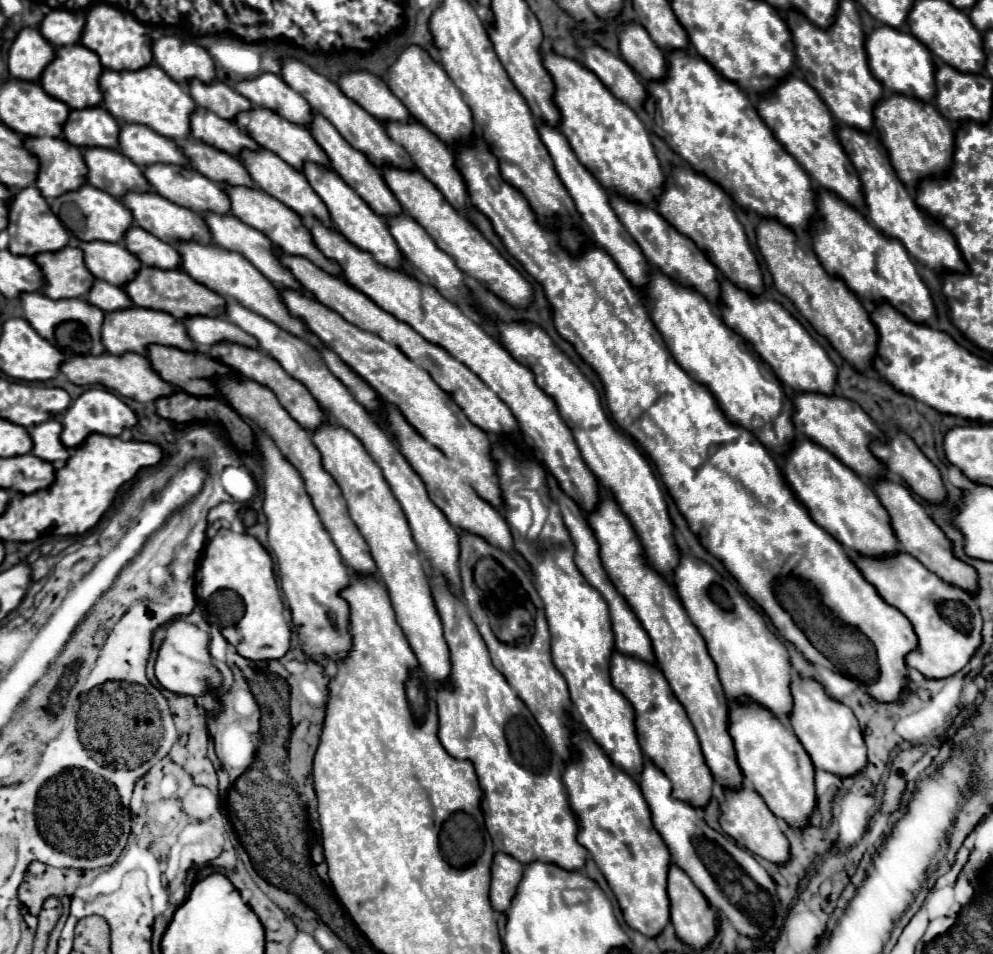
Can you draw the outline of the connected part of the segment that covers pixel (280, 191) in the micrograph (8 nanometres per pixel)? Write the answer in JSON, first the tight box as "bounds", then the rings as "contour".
{"bounds":[237,148,331,226],"contour":[[[257,148],[257,150],[241,150],[241,154],[237,156],[239,162],[247,168],[251,180],[255,182],[257,188],[261,188],[263,192],[267,192],[269,196],[277,198],[279,202],[283,202],[285,206],[289,206],[293,212],[297,212],[301,218],[305,216],[317,216],[323,224],[331,226],[329,220],[329,212],[327,206],[323,204],[323,200],[317,196],[317,192],[309,186],[307,178],[303,176],[303,172],[295,170],[293,166],[289,166],[287,162],[283,162],[277,154],[265,150],[265,148]]]}

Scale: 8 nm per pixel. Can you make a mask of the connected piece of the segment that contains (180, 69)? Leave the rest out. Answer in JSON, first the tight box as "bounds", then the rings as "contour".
{"bounds":[151,36,215,84],"contour":[[[161,36],[151,44],[153,60],[175,80],[187,84],[191,78],[213,82],[215,68],[207,50],[199,44],[185,42],[179,36]]]}

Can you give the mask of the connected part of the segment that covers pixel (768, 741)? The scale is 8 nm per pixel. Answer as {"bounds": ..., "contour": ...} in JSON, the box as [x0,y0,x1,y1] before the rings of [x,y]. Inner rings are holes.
{"bounds":[729,700,815,826],"contour":[[[739,700],[729,708],[729,734],[733,738],[745,782],[763,796],[775,816],[783,818],[791,826],[805,826],[815,808],[815,766],[789,724],[761,704]]]}

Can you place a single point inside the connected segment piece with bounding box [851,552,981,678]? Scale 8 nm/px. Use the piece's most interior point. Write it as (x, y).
(944, 617)

